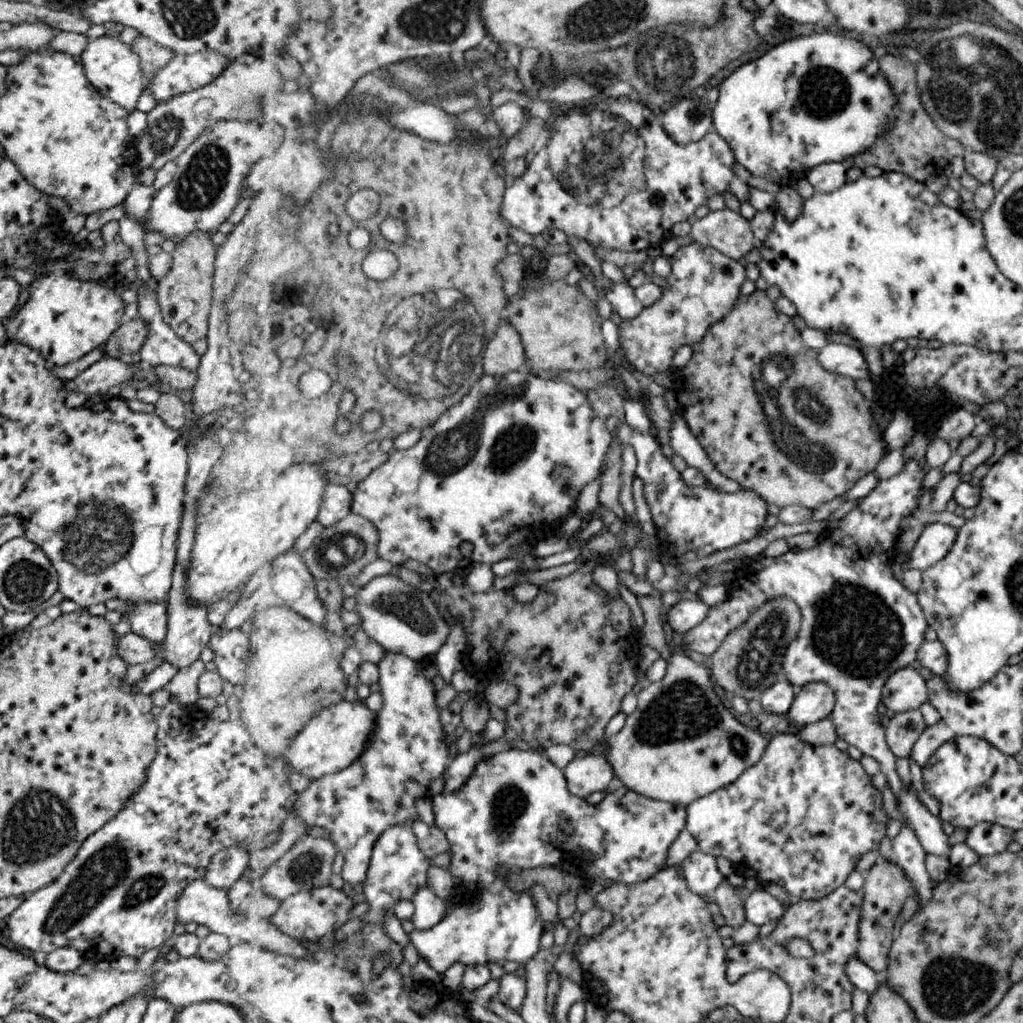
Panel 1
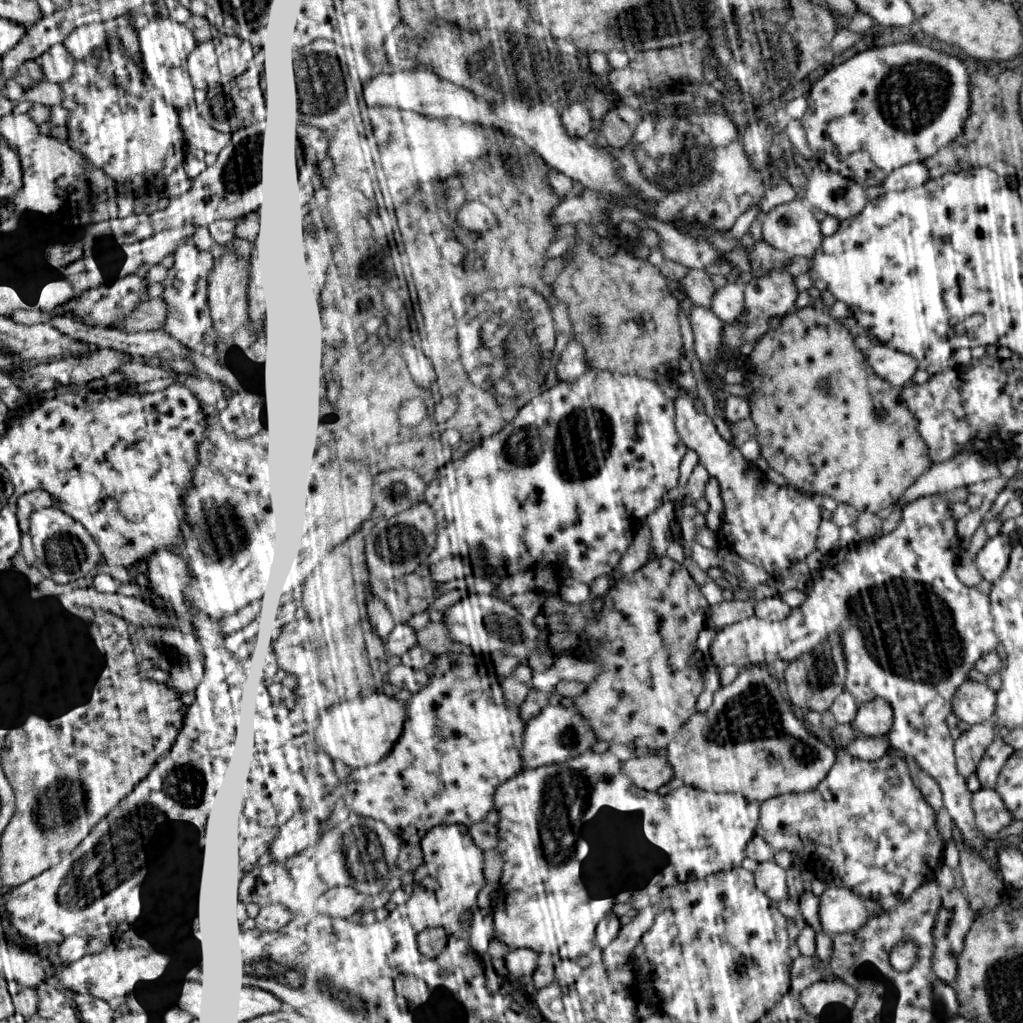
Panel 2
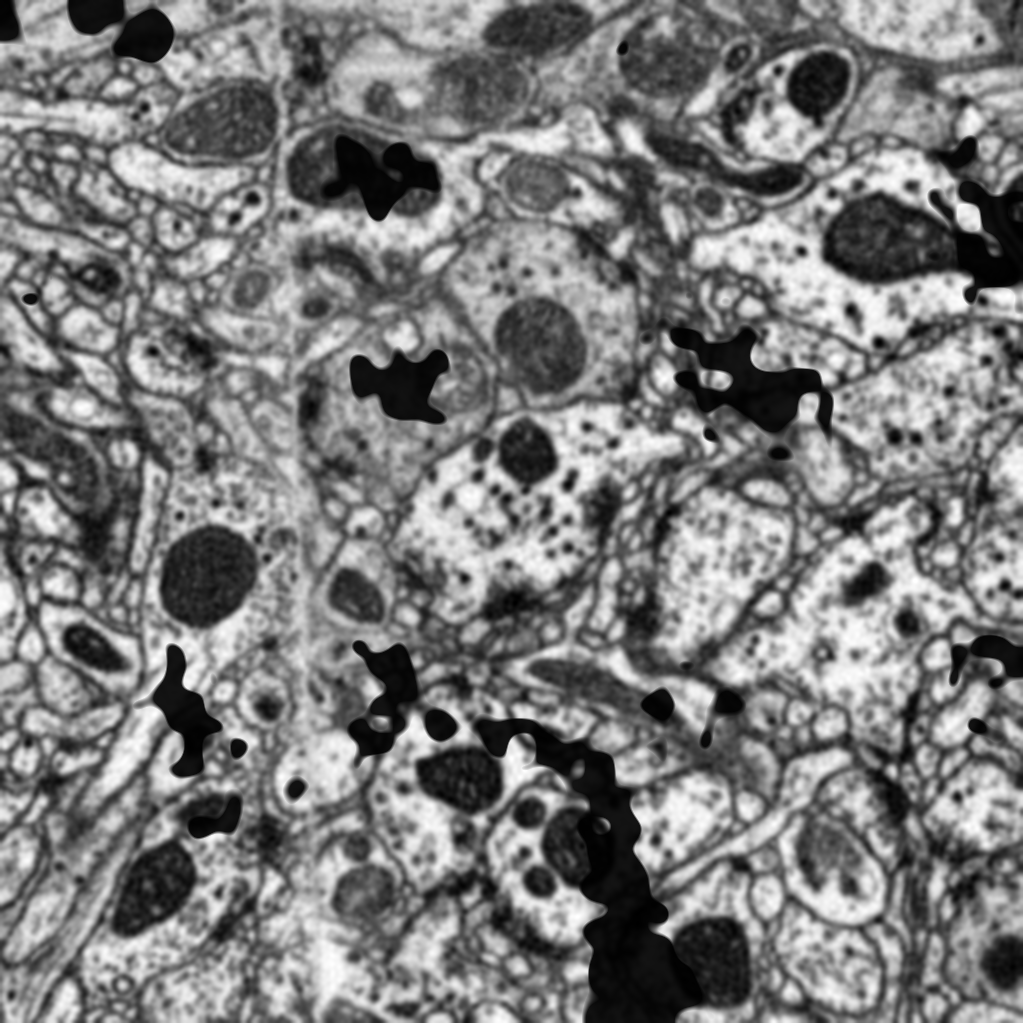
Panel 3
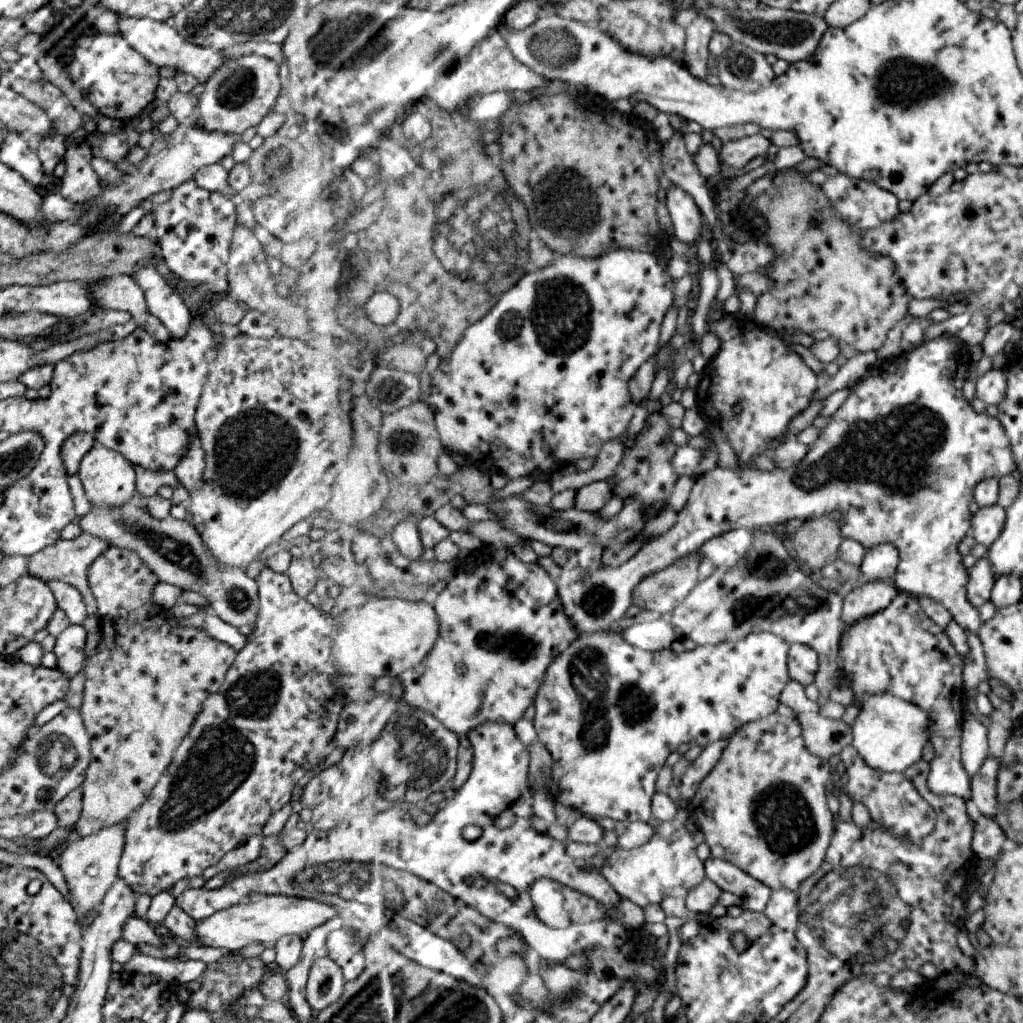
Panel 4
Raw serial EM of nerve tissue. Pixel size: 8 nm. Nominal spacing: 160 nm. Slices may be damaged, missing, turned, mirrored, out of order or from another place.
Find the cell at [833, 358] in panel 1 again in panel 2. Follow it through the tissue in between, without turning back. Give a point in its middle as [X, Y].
[893, 365]

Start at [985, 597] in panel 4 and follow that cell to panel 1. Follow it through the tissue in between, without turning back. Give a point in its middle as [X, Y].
[902, 733]

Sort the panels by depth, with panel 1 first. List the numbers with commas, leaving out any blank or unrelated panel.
1, 2, 4, 3

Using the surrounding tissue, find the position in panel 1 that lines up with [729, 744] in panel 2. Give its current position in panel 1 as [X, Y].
[654, 745]

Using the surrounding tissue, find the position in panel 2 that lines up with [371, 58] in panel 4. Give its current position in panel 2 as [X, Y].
[418, 159]

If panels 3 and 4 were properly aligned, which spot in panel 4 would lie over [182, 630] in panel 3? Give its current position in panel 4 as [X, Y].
[222, 509]

